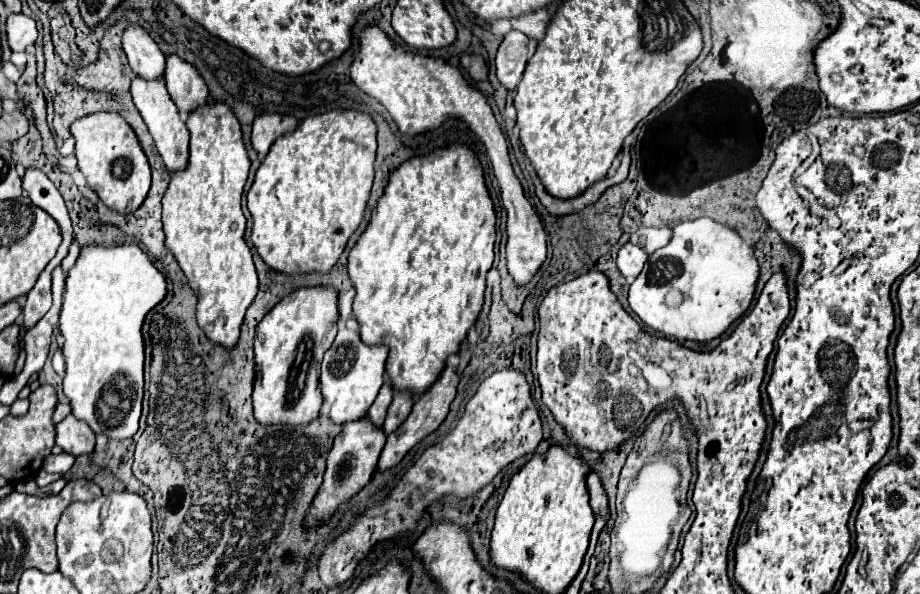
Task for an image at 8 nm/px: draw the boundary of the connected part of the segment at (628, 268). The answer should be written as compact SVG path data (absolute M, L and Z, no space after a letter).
M626 243L618 251L618 269L624 277L636 277L636 275L640 275L646 259L648 259L648 255L644 253L644 249L640 249L632 243Z

